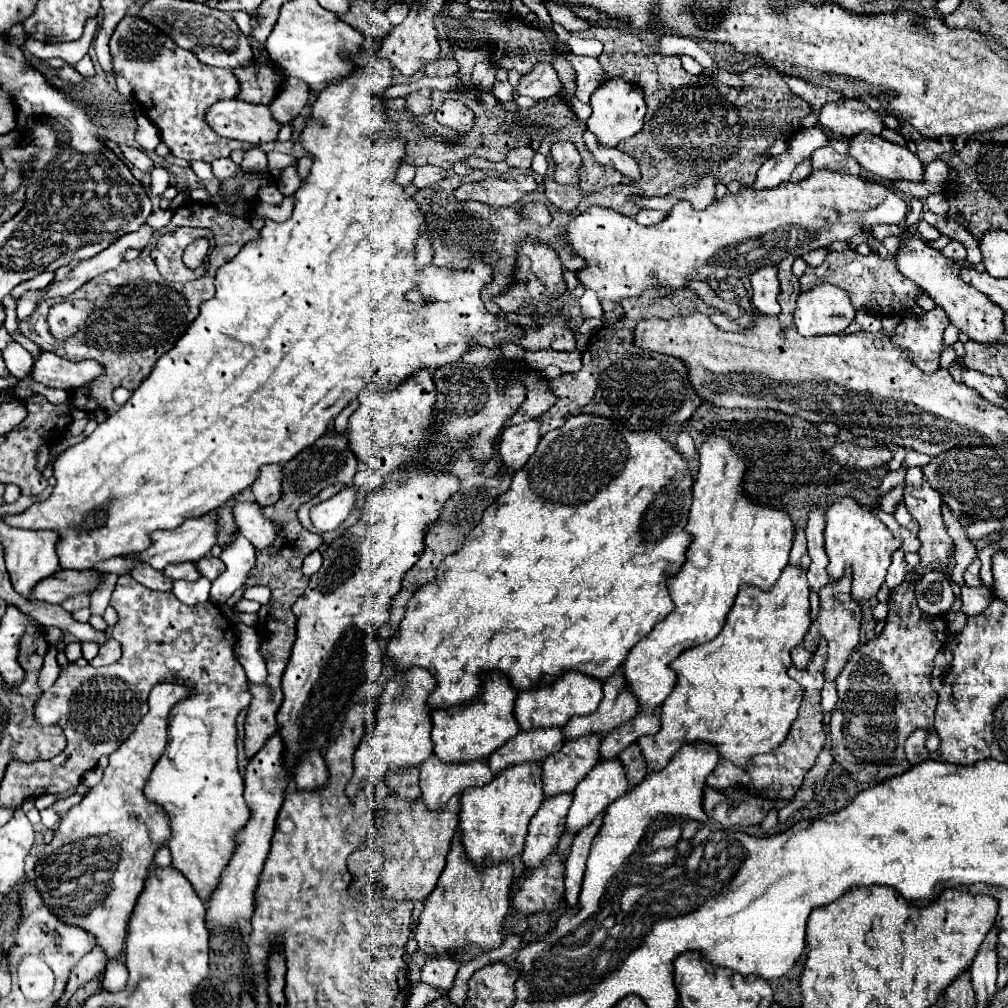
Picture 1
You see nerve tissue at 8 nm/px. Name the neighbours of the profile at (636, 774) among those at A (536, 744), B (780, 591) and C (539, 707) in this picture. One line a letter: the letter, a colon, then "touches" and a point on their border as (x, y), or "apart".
A: apart
B: touches (643, 756)
C: apart

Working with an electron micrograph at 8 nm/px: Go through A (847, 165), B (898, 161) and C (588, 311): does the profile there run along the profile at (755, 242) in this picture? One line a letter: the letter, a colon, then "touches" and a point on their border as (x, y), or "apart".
A: touches (838, 171)
B: touches (873, 176)
C: touches (595, 293)

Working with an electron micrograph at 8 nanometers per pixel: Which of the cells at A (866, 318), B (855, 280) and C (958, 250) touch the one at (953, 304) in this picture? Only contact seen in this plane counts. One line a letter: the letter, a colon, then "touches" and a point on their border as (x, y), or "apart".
A: apart
B: touches (907, 277)
C: touches (948, 257)

